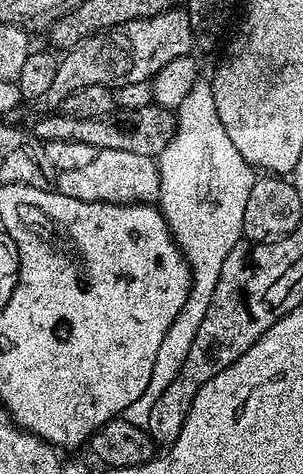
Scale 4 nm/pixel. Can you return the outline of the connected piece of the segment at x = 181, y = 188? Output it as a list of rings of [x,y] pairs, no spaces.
[[[197,82],[175,109],[176,132],[168,146],[156,157],[161,171],[161,195],[159,211],[169,223],[169,233],[189,264],[189,297],[183,302],[183,310],[175,314],[175,322],[167,326],[167,334],[155,353],[155,366],[151,369],[151,382],[147,390],[123,414],[127,422],[145,428],[149,423],[151,406],[159,394],[175,382],[191,342],[207,318],[207,306],[211,306],[211,294],[215,294],[215,282],[219,282],[219,270],[227,262],[227,254],[243,240],[243,210],[247,207],[247,194],[255,179],[255,169],[235,150],[235,142],[227,136],[223,122],[219,122],[219,110],[215,110],[212,83]]]

